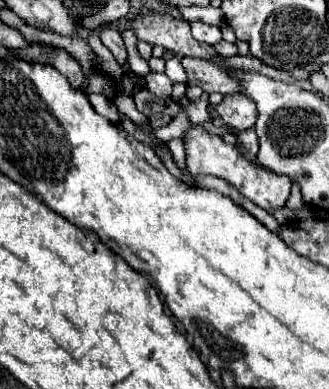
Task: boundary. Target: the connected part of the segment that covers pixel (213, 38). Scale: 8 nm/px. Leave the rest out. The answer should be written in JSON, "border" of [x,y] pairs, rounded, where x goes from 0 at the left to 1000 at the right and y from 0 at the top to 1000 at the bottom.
{"border":[[[581,57],[581,77],[587,77],[587,98],[599,98],[605,108],[623,108],[623,113],[660,113],[672,108],[672,77],[660,67],[635,67],[635,62],[617,62],[617,57]]]}

